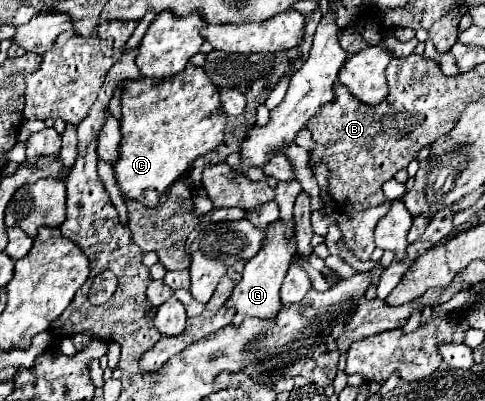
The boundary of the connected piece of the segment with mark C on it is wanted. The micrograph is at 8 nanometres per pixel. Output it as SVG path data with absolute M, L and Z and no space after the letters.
M187 65L183 73L167 79L127 79L121 93L121 145L119 157L111 163L117 185L125 201L139 201L145 207L155 207L165 189L181 179L193 165L193 161L213 151L223 141L225 113L219 101L219 91L203 69Z

